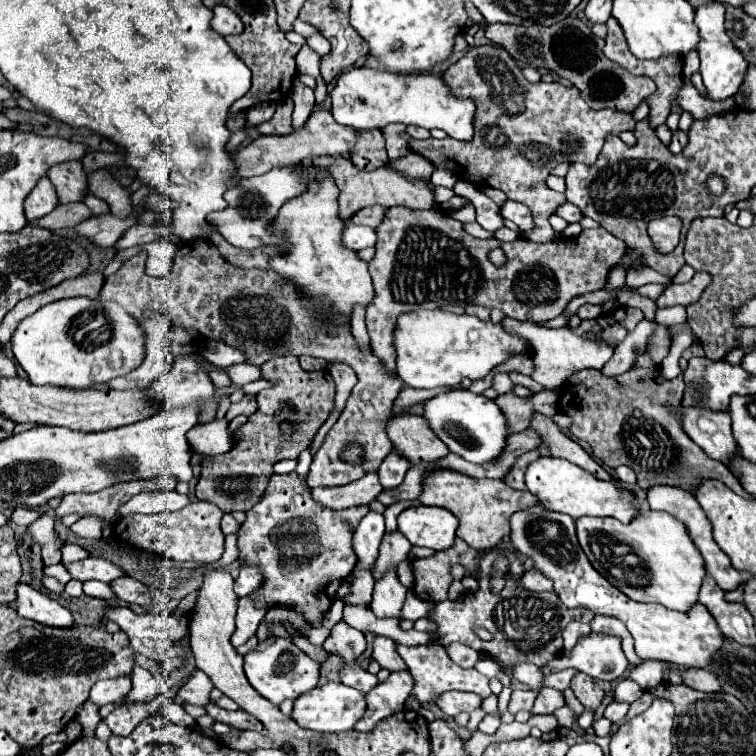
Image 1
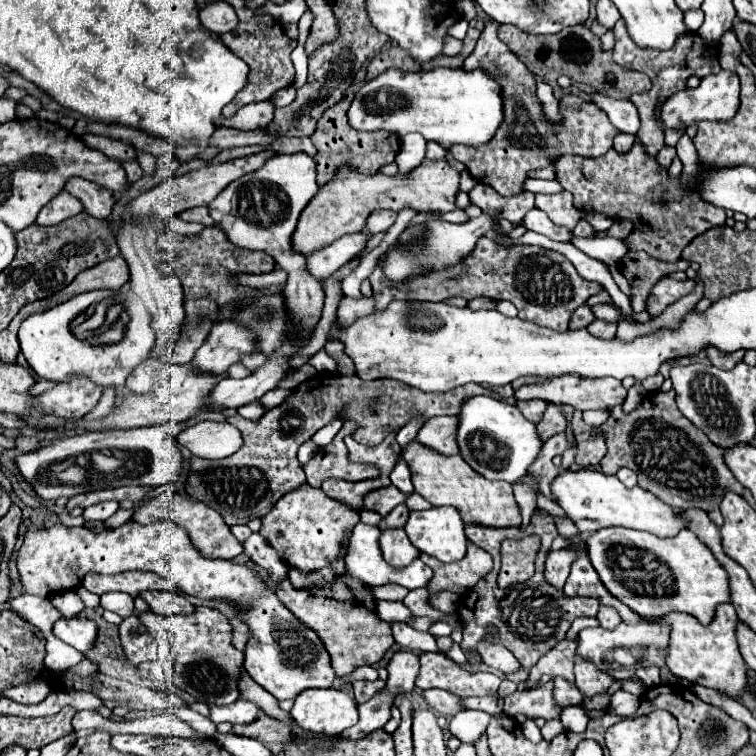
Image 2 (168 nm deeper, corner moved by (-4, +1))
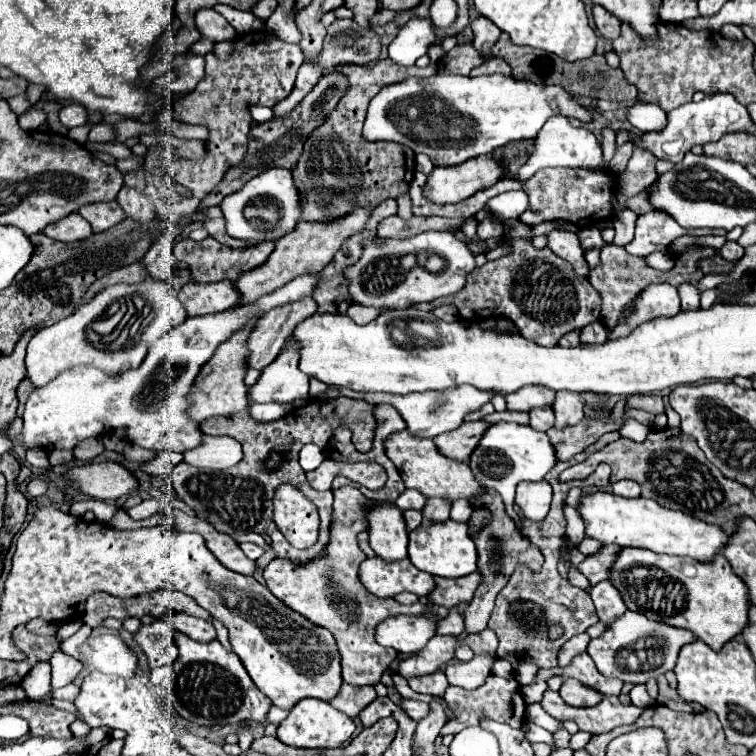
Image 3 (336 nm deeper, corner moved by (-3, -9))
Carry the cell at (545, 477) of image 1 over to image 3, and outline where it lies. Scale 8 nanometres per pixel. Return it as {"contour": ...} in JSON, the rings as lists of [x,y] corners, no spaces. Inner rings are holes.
{"contour":[[[594,492],[582,494],[578,502],[578,514],[584,520],[586,536],[594,538],[602,544],[618,544],[618,546],[634,546],[648,548],[658,554],[672,556],[690,556],[696,560],[712,560],[716,552],[726,544],[728,536],[712,524],[686,516],[678,510],[664,508],[648,498],[624,498],[612,492]]]}

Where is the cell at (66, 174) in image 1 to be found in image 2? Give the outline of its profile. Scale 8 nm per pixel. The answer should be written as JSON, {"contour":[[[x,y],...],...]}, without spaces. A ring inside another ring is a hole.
{"contour":[[[71,178],[71,182],[67,182],[65,190],[81,200],[87,214],[91,214],[95,218],[109,218],[111,216],[111,210],[115,204],[111,190],[105,190],[103,186],[83,180],[83,178]]]}

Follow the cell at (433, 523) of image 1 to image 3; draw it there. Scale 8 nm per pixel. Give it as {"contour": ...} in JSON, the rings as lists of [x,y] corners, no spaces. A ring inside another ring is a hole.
{"contour":[[[424,520],[418,528],[408,534],[408,558],[412,564],[428,574],[444,576],[444,578],[460,578],[476,570],[476,548],[472,538],[468,536],[468,526],[464,522],[428,522]]]}

